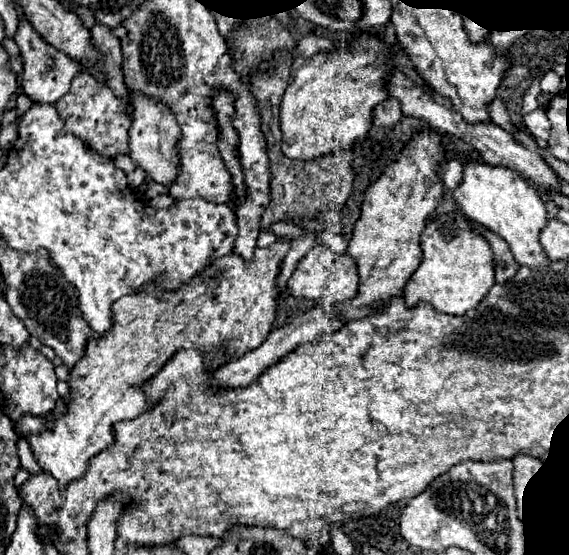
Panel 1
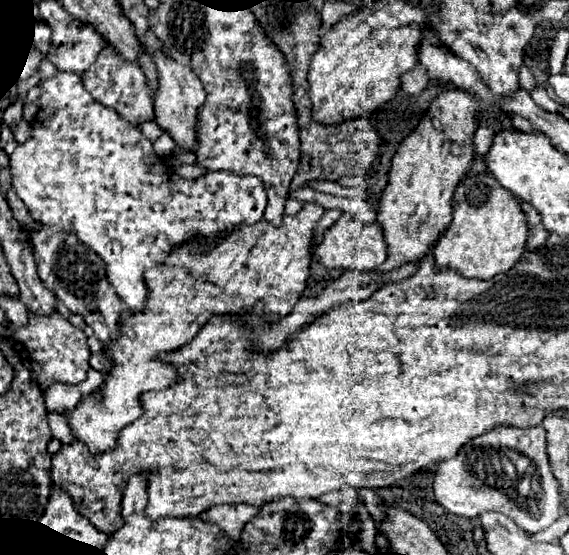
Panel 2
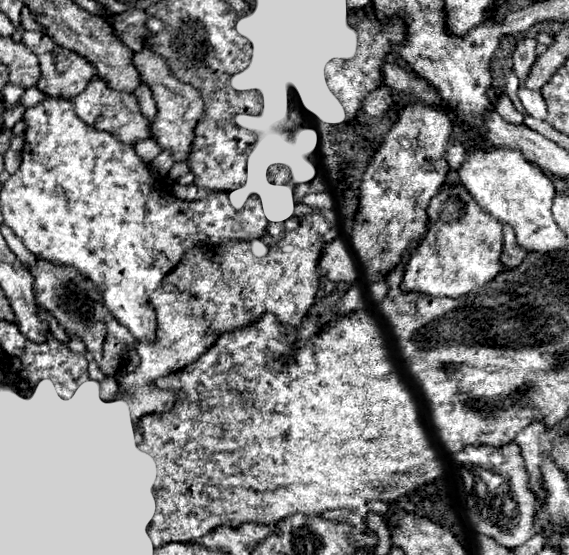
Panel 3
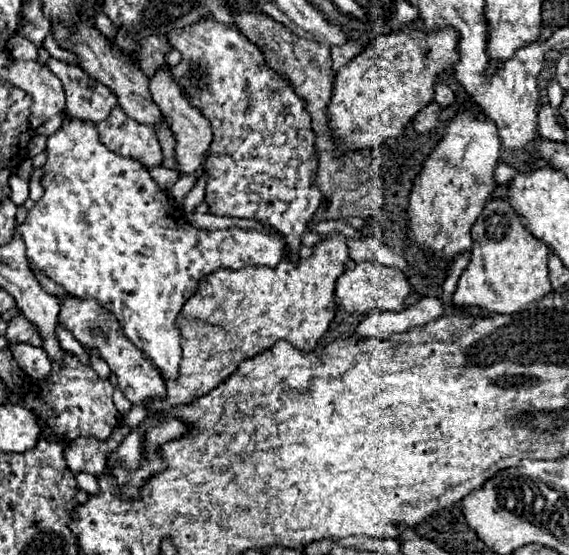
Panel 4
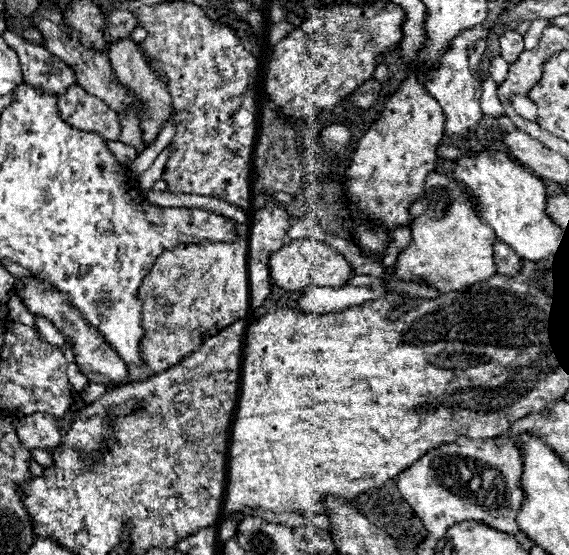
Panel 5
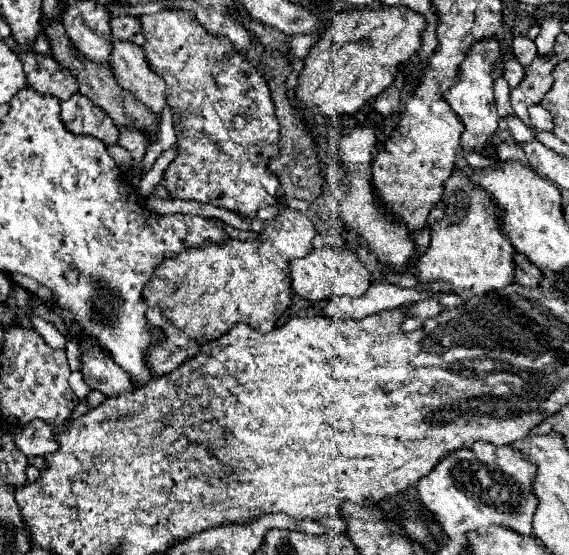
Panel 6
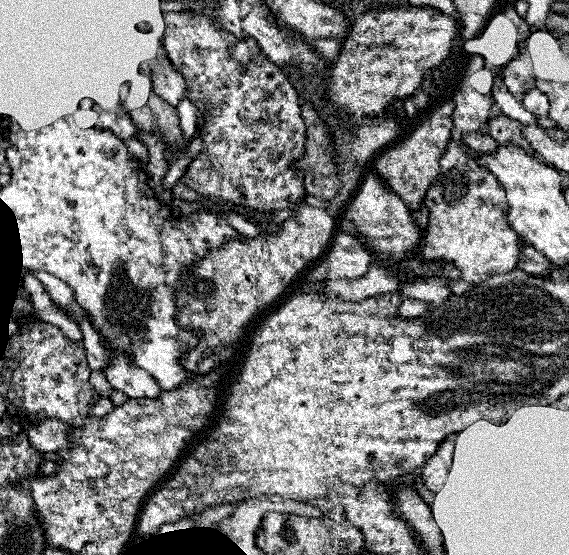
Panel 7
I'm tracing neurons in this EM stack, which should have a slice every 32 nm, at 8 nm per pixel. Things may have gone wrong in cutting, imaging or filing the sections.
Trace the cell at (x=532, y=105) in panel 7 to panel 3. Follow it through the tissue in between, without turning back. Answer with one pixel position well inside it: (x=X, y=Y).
(x=534, y=104)

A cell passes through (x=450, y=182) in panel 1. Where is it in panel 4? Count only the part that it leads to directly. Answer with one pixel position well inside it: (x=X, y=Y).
(x=504, y=174)

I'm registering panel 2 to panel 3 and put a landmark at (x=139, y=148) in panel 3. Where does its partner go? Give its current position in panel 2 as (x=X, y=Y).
(x=143, y=125)

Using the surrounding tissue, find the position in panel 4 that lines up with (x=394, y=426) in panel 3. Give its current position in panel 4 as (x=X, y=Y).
(x=405, y=456)

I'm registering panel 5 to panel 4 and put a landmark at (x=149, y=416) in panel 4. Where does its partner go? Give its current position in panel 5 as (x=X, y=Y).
(x=105, y=392)

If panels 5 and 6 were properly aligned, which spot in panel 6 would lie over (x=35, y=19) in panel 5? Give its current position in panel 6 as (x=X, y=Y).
(x=37, y=27)

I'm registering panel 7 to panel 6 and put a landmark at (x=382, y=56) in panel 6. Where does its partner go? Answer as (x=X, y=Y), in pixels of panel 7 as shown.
(x=409, y=59)

